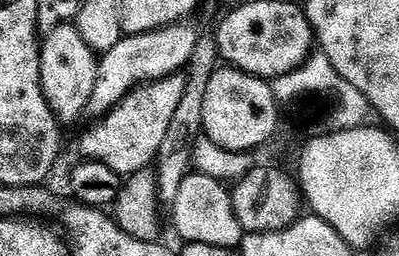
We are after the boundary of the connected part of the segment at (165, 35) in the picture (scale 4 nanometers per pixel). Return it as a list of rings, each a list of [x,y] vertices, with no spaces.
[[[188,24],[168,25],[142,35],[121,37],[116,45],[99,57],[94,72],[96,80],[99,84],[104,84],[109,78],[142,78],[148,84],[183,71],[198,44],[195,30],[186,25]]]

